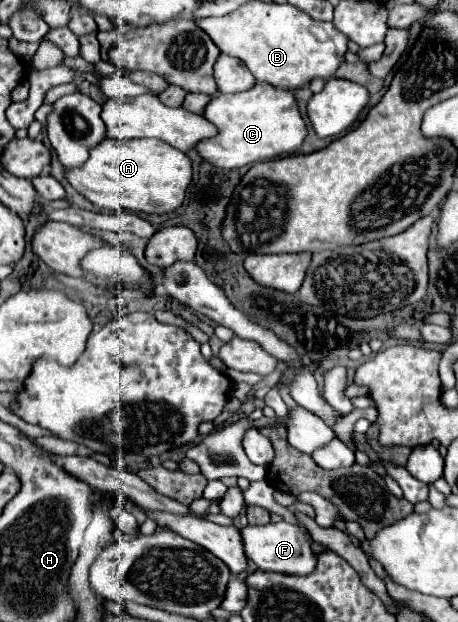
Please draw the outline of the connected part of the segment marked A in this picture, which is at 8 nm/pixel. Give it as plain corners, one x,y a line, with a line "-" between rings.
104,138
100,144
90,148
90,158
80,168
64,170
64,176
76,192
98,208
168,214
184,202
186,188
192,180
192,164
184,152
158,138

